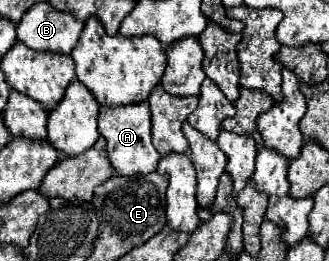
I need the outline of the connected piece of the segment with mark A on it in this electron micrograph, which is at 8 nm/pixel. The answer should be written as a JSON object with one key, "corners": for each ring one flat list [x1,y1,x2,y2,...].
{"corners":[[149,103,125,105,125,107,101,107,99,113,99,133,107,141,107,157,115,175,129,177,129,175,145,175,157,169,161,155,151,145,151,111]]}

